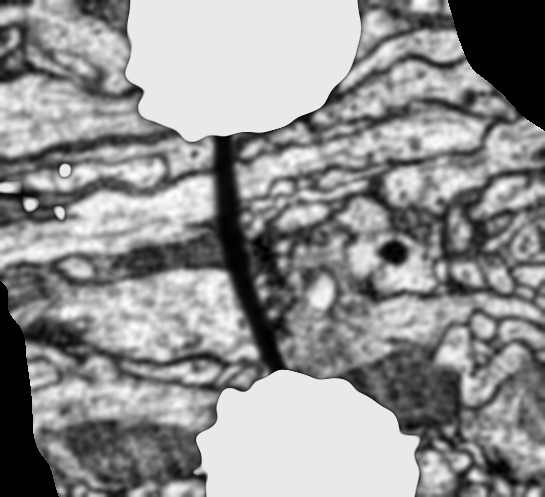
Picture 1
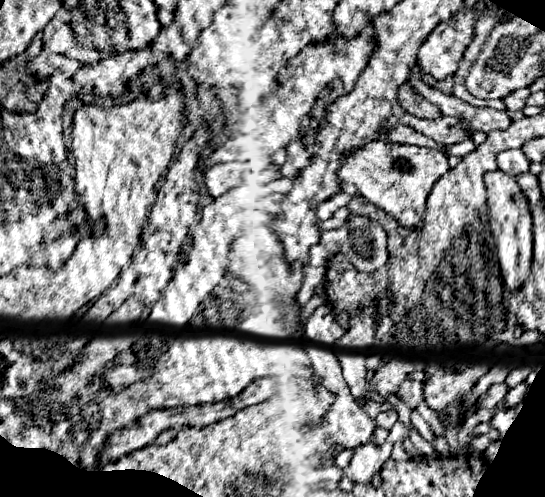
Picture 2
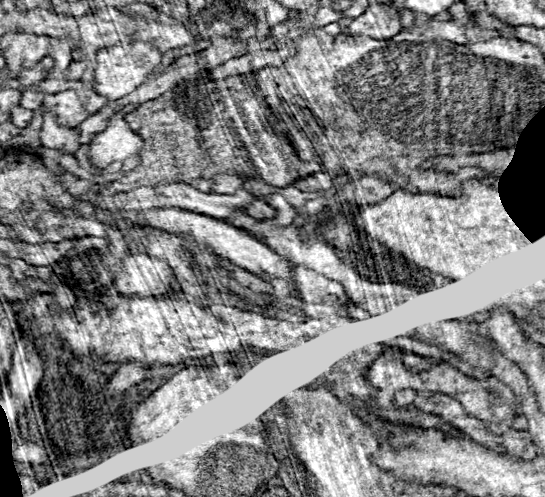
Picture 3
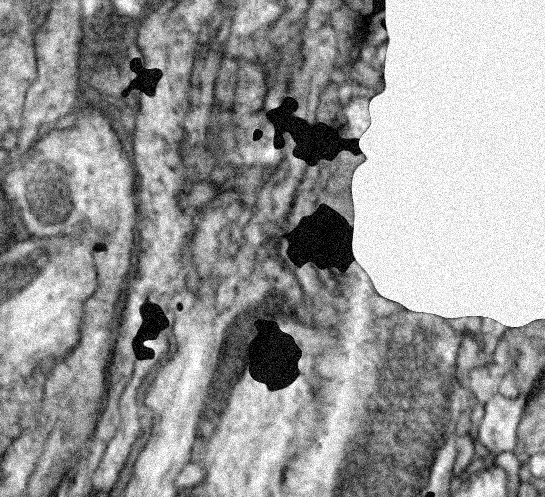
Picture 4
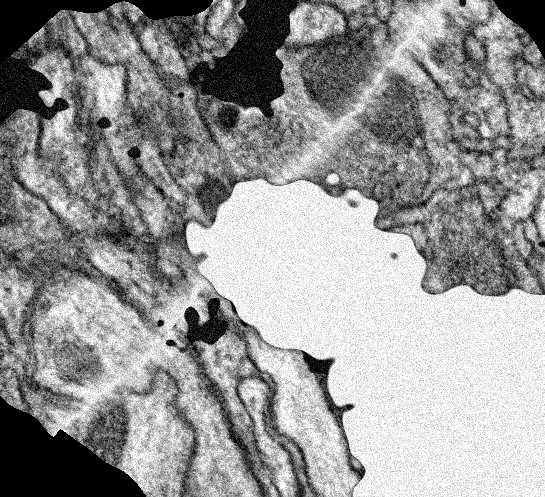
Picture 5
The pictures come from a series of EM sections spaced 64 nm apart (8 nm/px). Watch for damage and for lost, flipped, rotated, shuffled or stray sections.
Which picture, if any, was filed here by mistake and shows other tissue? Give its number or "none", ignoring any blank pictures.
none

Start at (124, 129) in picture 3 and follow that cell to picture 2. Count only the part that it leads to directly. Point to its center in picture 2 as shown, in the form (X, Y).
(399, 177)

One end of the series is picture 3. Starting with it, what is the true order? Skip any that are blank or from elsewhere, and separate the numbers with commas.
3, 4, 5, 1, 2

